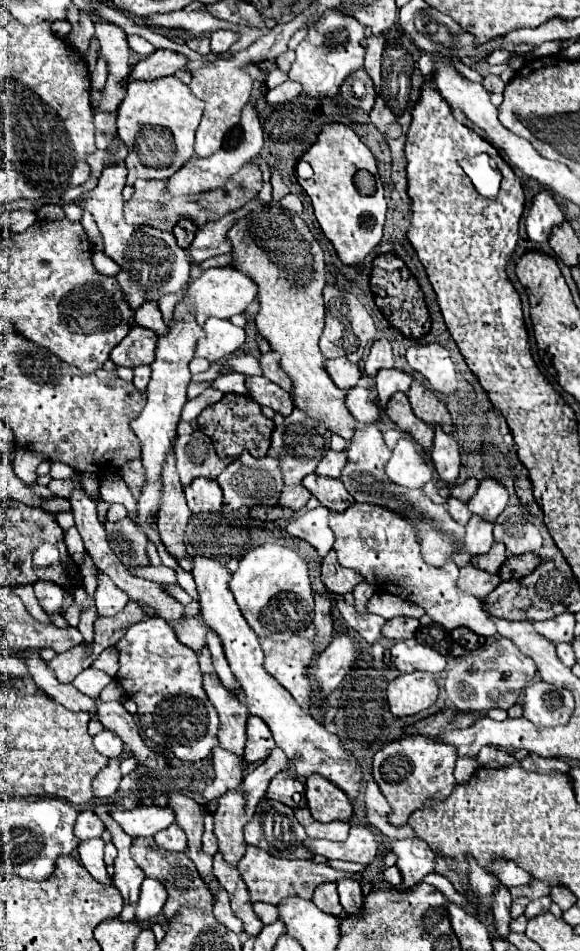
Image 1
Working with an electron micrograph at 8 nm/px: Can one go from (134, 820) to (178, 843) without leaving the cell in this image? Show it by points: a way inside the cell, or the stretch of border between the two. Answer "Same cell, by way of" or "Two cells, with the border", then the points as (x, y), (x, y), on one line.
Two cells, with the border (154, 838), (154, 835), (156, 835), (156, 833), (159, 833), (160, 831), (167, 829), (168, 827), (170, 827), (171, 824), (175, 824)

